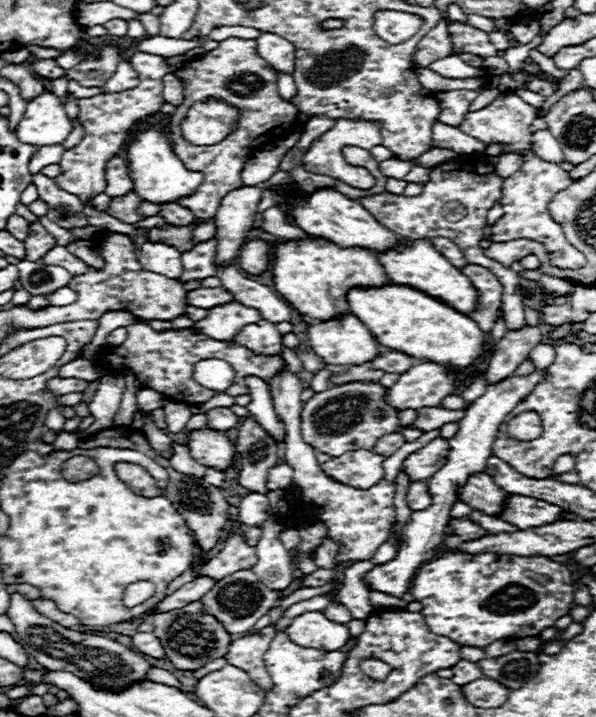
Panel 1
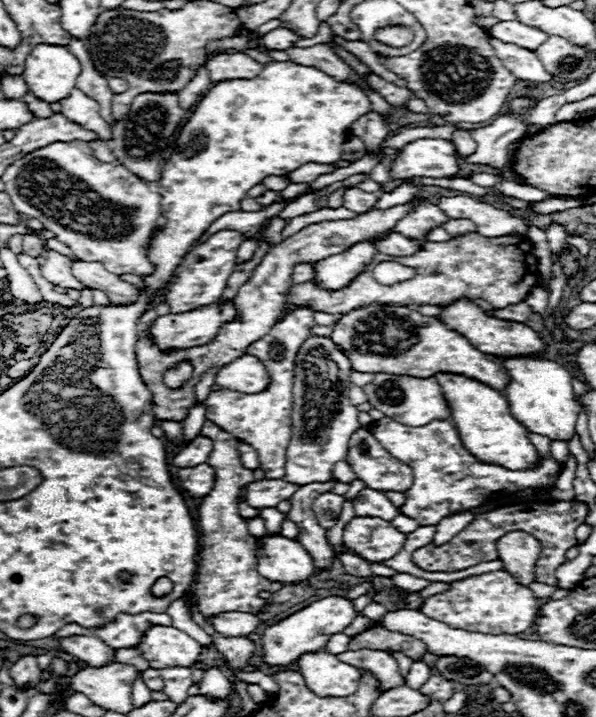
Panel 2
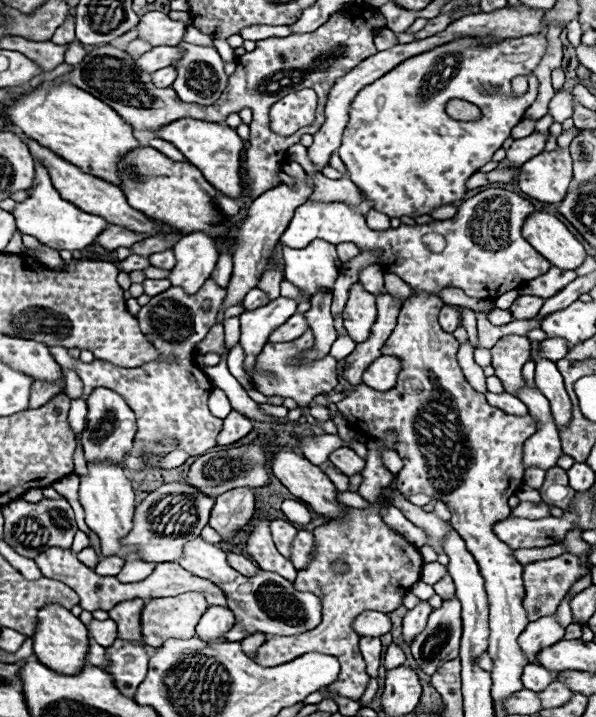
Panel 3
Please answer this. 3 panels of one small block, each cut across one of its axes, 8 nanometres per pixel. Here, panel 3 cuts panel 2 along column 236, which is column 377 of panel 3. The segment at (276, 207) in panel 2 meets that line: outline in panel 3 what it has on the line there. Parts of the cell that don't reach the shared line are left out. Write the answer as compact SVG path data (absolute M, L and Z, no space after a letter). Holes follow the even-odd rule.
M370 210L370 212L366 214L366 224L368 224L372 230L382 232L382 230L388 230L388 228L390 228L390 218L388 218L386 214L380 214L380 212L376 212L376 210Z

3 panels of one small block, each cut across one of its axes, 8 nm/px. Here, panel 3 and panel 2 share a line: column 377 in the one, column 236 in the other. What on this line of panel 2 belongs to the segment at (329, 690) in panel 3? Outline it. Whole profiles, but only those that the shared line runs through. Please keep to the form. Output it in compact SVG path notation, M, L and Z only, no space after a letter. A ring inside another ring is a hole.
M206 420L202 432L204 436L210 436L214 440L214 450L208 458L208 464L214 466L216 470L216 482L214 488L208 496L202 498L202 504L198 506L198 544L200 544L200 552L198 552L198 574L196 574L196 582L194 582L194 594L200 600L200 612L204 616L216 616L222 612L260 612L268 600L260 598L260 592L276 592L280 590L284 584L280 582L268 582L268 578L260 576L256 566L258 566L258 558L254 554L256 550L256 538L248 532L248 520L240 518L238 514L238 502L242 500L242 488L246 484L250 484L254 480L252 470L244 468L240 462L240 452L238 452L238 438L234 438L232 434L228 434L226 430L222 430L220 426L212 424L210 420Z

